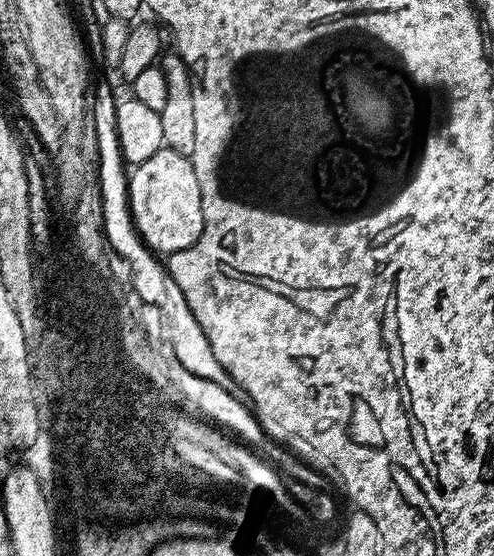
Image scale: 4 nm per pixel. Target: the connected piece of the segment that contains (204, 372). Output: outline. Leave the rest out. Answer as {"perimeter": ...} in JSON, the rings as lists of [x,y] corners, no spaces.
{"perimeter":[[[101,82],[97,90],[93,92],[93,105],[91,108],[91,122],[95,124],[96,146],[99,152],[99,165],[97,167],[97,177],[101,190],[102,206],[104,210],[104,230],[110,246],[119,253],[129,264],[132,270],[132,289],[145,302],[155,306],[165,306],[169,308],[169,322],[171,324],[171,340],[169,347],[175,360],[180,361],[195,376],[203,377],[212,381],[213,384],[220,385],[234,400],[241,404],[252,407],[252,398],[233,376],[225,368],[221,368],[221,363],[217,361],[217,356],[213,356],[213,348],[209,348],[209,340],[197,324],[193,312],[189,312],[189,306],[185,303],[184,294],[177,284],[167,277],[166,269],[153,258],[154,253],[140,237],[138,230],[134,226],[134,218],[130,210],[129,180],[125,169],[125,163],[120,152],[119,138],[116,136],[116,95],[109,83]]]}

